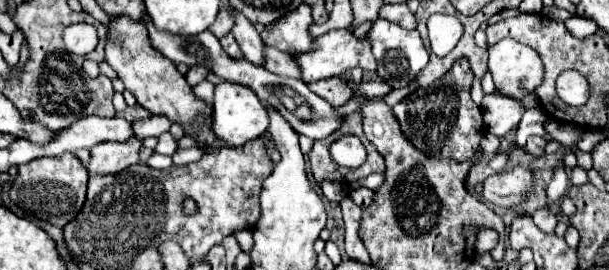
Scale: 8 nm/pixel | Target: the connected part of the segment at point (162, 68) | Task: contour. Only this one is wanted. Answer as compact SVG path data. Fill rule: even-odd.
M117 16L117 20L111 18L107 28L105 62L117 72L117 76L123 80L125 88L137 98L137 102L151 114L165 114L173 122L187 128L195 114L211 112L199 98L195 98L191 86L185 82L185 76L179 74L175 64L169 58L161 56L149 44L145 20L129 20L129 16Z

